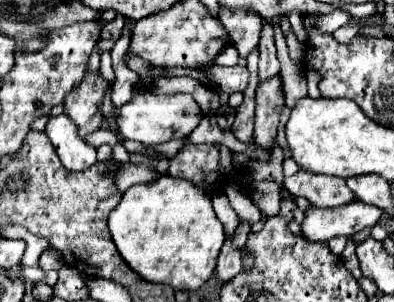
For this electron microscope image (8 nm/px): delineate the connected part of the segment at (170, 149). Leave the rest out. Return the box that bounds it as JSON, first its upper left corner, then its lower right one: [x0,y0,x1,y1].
[153,139,184,159]

